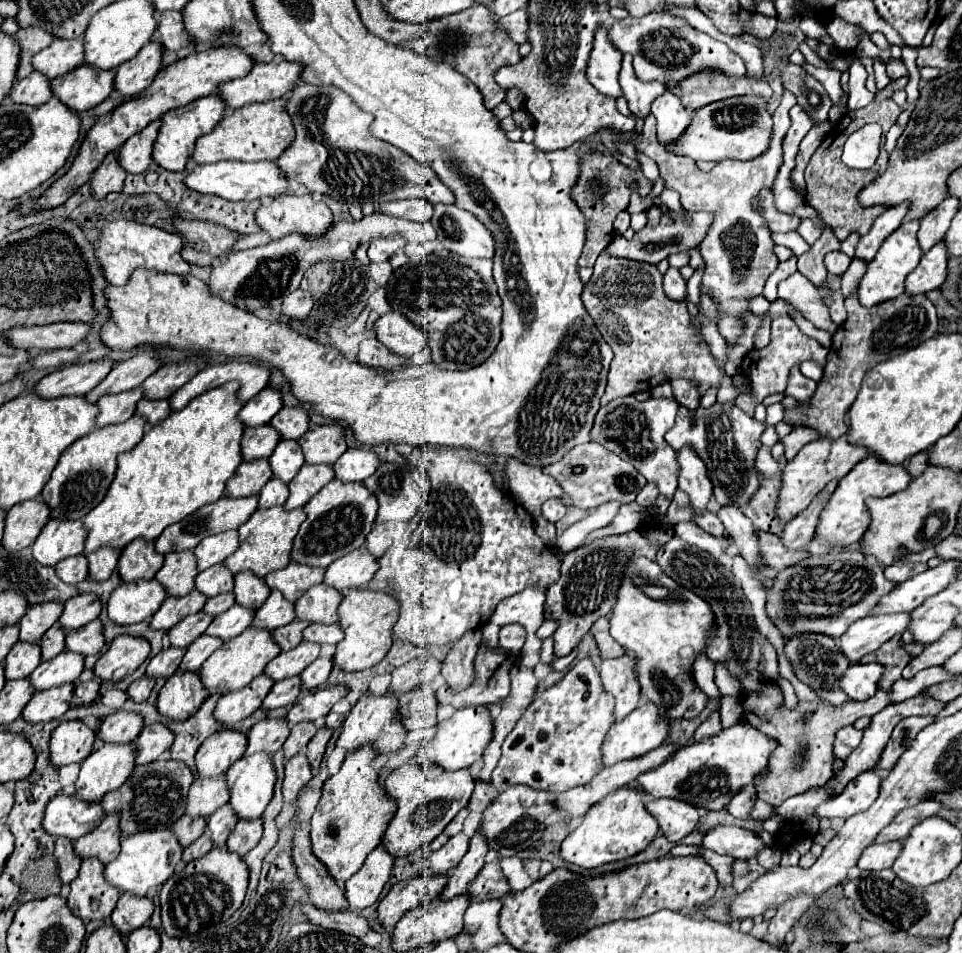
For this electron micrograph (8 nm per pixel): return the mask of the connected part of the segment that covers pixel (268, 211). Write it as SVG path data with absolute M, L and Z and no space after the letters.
M280 194L268 202L262 202L254 214L254 220L272 240L278 240L290 232L318 236L332 224L332 212L324 202L316 202L312 194Z

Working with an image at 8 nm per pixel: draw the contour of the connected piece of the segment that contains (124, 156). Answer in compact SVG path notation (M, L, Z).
M160 120L148 124L146 130L138 132L130 140L126 140L122 150L116 154L120 168L124 168L128 174L146 172L146 168L152 162L152 144L158 136L158 128L160 128Z

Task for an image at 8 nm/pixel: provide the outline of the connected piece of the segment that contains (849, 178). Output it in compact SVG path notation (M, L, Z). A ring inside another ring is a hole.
M886 100L886 102L880 102L880 104L868 104L860 110L852 110L852 112L846 112L838 124L832 126L832 132L824 138L824 142L818 146L818 150L812 154L808 166L806 166L806 204L810 204L818 214L820 218L826 222L826 226L832 228L834 236L844 242L852 232L858 232L858 234L866 234L870 224L886 210L882 206L874 206L874 208L862 208L856 200L856 194L866 186L870 184L874 178L880 176L882 170L886 170L886 162L888 162L888 154L886 150L882 148L880 150L880 158L876 160L876 164L868 170L852 170L848 168L844 162L842 162L842 148L844 148L844 142L846 138L866 126L866 124L880 124L882 130L886 132L898 118L900 114L900 106L896 106L894 102Z

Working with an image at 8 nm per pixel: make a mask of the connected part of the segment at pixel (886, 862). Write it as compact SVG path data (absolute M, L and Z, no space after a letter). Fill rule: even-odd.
M886 842L886 844L872 844L868 846L862 856L858 858L856 866L860 870L884 870L884 868L890 868L890 864L894 864L896 856L898 856L898 848L900 848L900 842Z

